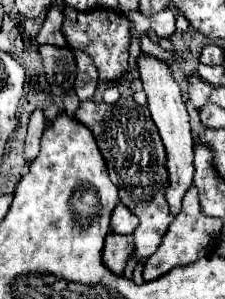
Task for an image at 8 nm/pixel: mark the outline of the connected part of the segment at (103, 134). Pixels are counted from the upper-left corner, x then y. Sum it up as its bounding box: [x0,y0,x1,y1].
[75,96,175,264]

